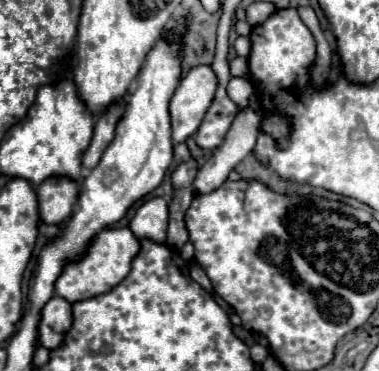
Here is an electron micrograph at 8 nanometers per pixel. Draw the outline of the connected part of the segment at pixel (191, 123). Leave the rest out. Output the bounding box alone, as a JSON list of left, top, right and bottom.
[171,66,217,142]

